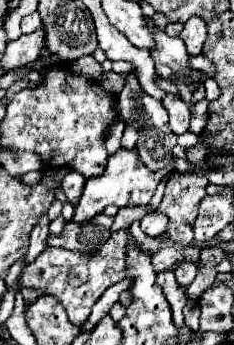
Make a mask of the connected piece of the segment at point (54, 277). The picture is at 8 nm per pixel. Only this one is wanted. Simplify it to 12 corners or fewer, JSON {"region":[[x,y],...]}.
{"region":[[129,231],[97,253],[47,247],[21,285],[53,295],[81,327],[125,277]]}

